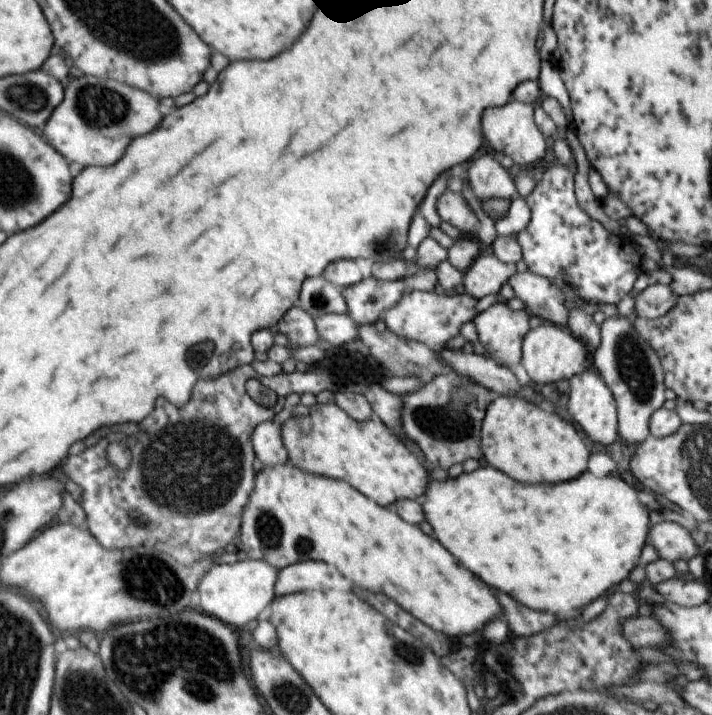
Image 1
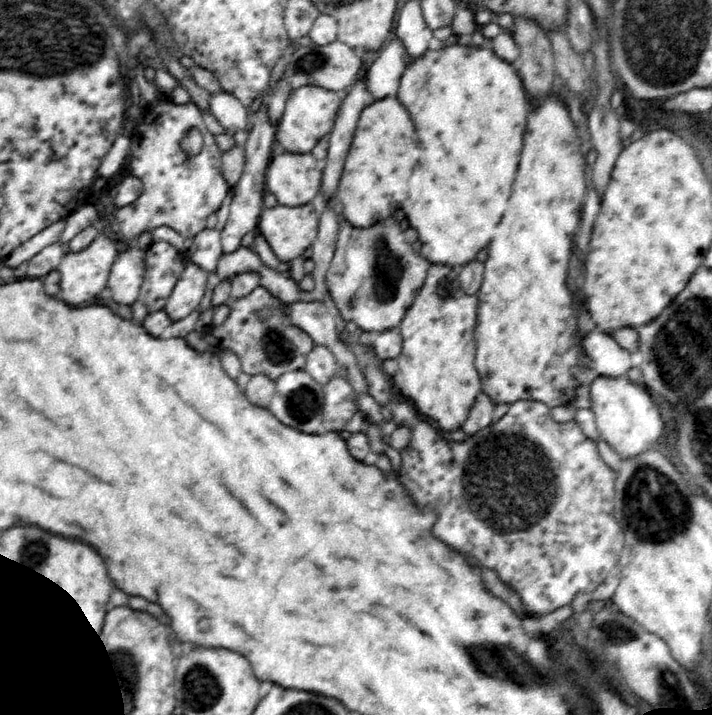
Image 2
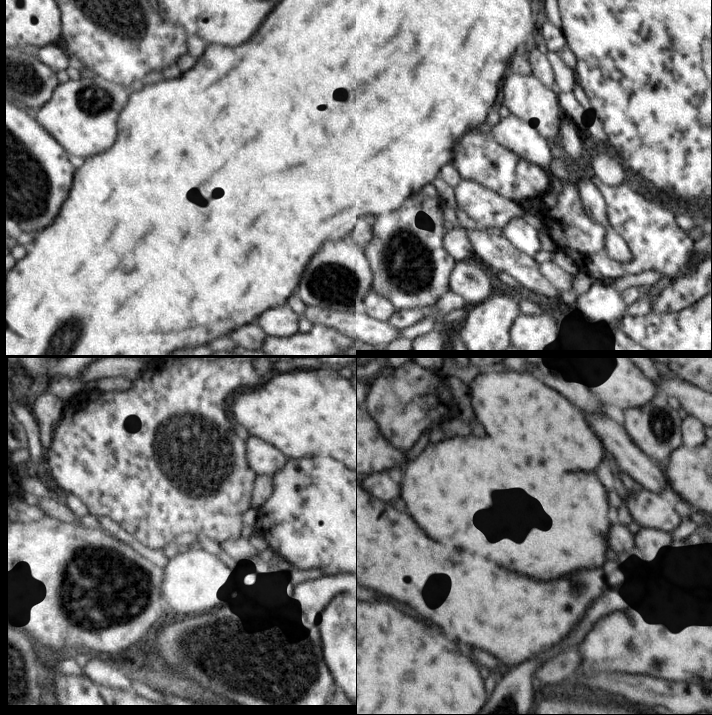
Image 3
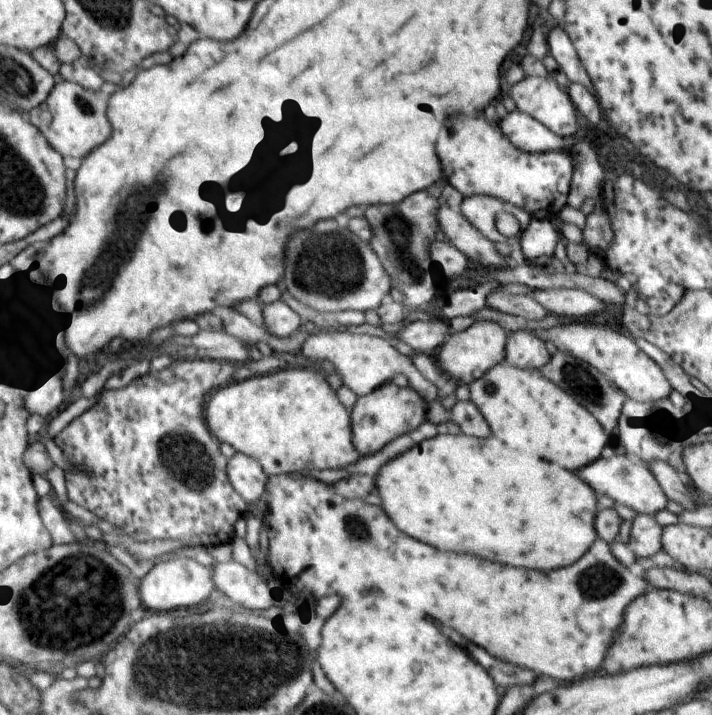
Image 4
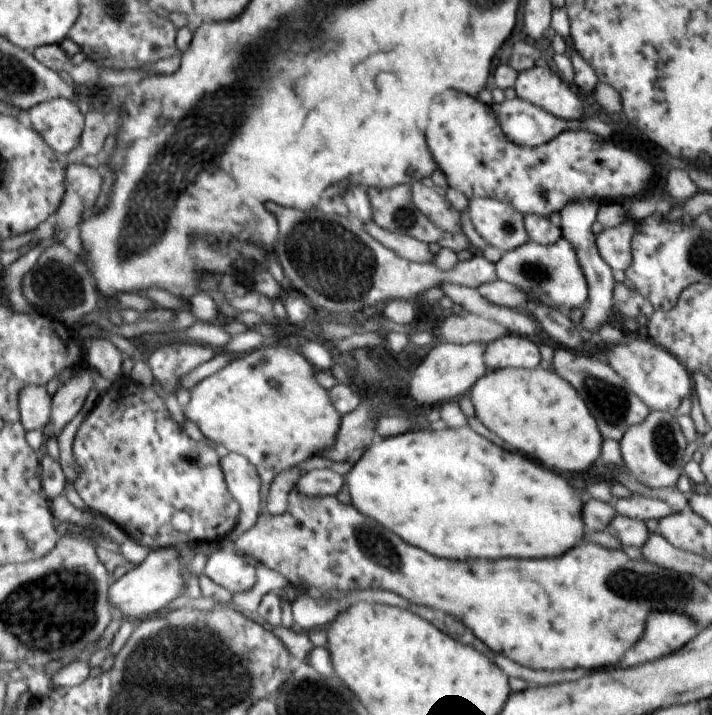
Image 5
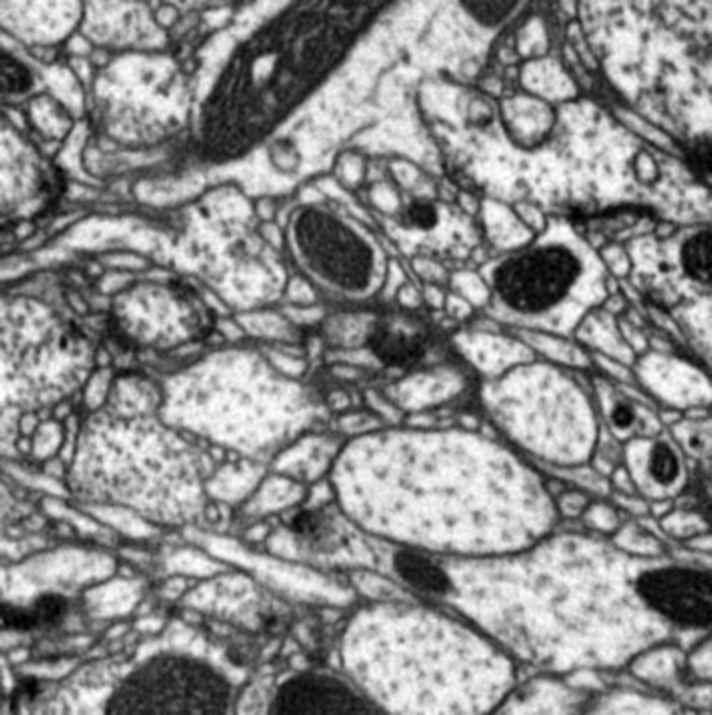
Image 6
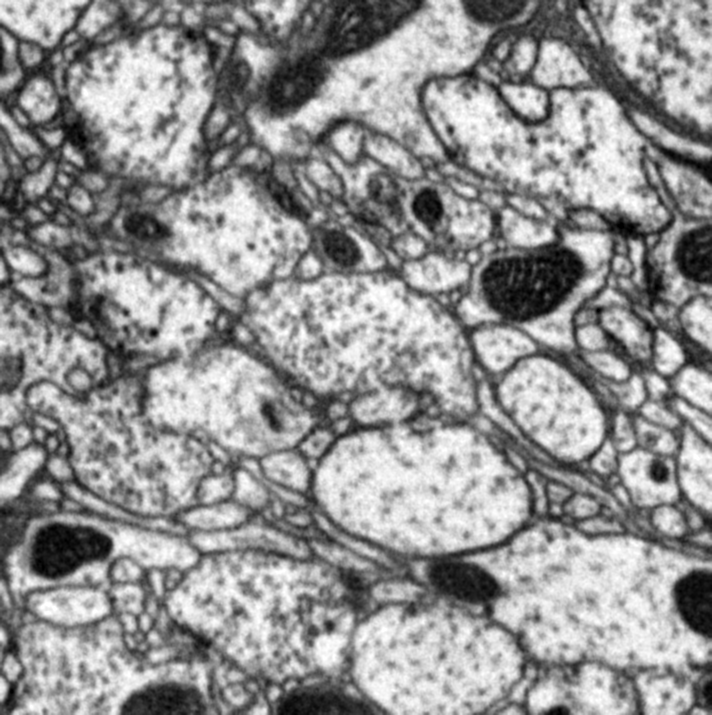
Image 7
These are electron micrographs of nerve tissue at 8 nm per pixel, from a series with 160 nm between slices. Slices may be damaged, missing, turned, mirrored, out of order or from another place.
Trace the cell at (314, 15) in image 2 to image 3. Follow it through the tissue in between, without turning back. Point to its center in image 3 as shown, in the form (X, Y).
(711, 412)

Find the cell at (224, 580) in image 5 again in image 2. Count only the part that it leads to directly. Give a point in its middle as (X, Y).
(603, 356)

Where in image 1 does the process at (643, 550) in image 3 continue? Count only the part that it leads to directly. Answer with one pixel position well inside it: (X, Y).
(673, 543)

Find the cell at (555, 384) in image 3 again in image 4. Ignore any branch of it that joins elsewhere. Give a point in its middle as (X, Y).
(579, 379)

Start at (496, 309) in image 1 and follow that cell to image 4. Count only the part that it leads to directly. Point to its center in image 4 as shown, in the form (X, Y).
(467, 355)

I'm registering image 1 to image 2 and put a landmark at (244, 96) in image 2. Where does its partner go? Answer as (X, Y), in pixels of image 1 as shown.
(640, 333)

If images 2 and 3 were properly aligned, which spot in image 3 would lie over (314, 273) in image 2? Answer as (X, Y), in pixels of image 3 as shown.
(449, 336)

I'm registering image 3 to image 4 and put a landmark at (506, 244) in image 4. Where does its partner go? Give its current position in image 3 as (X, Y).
(505, 236)

